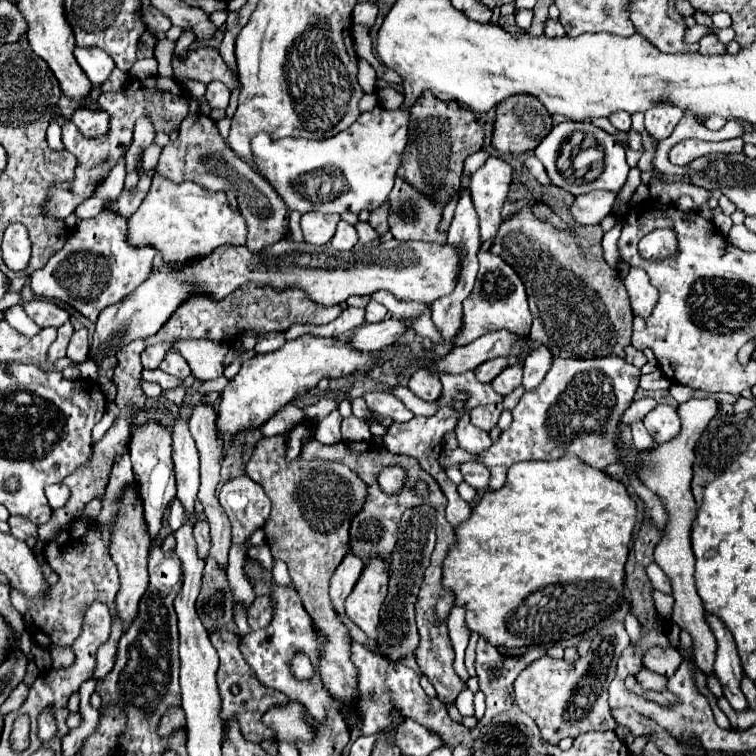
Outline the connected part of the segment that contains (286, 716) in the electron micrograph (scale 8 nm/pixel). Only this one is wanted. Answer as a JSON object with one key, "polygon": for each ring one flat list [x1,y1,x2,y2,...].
{"polygon":[[289,702,285,708,273,708,265,714,263,722,277,732,277,742,289,740,311,740,313,730,303,718,305,706,299,702]]}

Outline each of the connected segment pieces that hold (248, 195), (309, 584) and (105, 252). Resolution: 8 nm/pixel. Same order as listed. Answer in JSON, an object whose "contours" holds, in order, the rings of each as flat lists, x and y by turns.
{"contours":[[[187,114,181,122,179,138,163,148,155,174,161,174,173,182,195,182,209,190,235,190,239,210,245,214,249,228,245,244,249,250,263,250,287,234,289,212,279,194,223,142,215,122,203,114]],[[289,432,271,438,261,438,245,464,245,472,251,480,263,486,273,508,263,532,267,546,275,558,287,564,291,582,299,592,307,614,317,622,317,634,321,634,321,666,319,674,325,682,325,690,337,698,341,706,347,706,359,698,357,694,357,668,349,658,349,628,339,620,329,598,329,580,335,568,349,552,349,526,365,504,365,482,345,464,333,462,305,462,303,458,287,460]],[[103,210,91,220,81,220,67,244,49,258,45,268,31,274,33,294,67,302,85,318,97,322,97,316,103,308,123,300,129,292,133,292,141,282,149,278,153,268,155,250,151,246,129,246,125,232,127,220,109,210]]]}

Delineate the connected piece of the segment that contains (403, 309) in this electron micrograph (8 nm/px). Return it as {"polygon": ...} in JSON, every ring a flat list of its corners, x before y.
{"polygon":[[375,292,371,296,371,300,383,304,397,318,409,318,409,320,413,320,411,328,419,336,429,338,433,344,441,342,441,333,431,322,431,310,429,310,429,306,419,304,419,302,401,302,397,298,391,298,389,292]]}

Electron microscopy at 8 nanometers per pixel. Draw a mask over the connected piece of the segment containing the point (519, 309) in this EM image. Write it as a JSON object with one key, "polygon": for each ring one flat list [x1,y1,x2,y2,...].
{"polygon":[[483,250,477,256,479,256,477,282,469,298,465,298,463,302,463,328,461,328,461,334,453,338,453,344,465,346,491,330,509,330,517,334,519,338,527,338,529,328,531,328,531,314,529,314,525,286,521,278,499,256,491,252,483,252]]}

